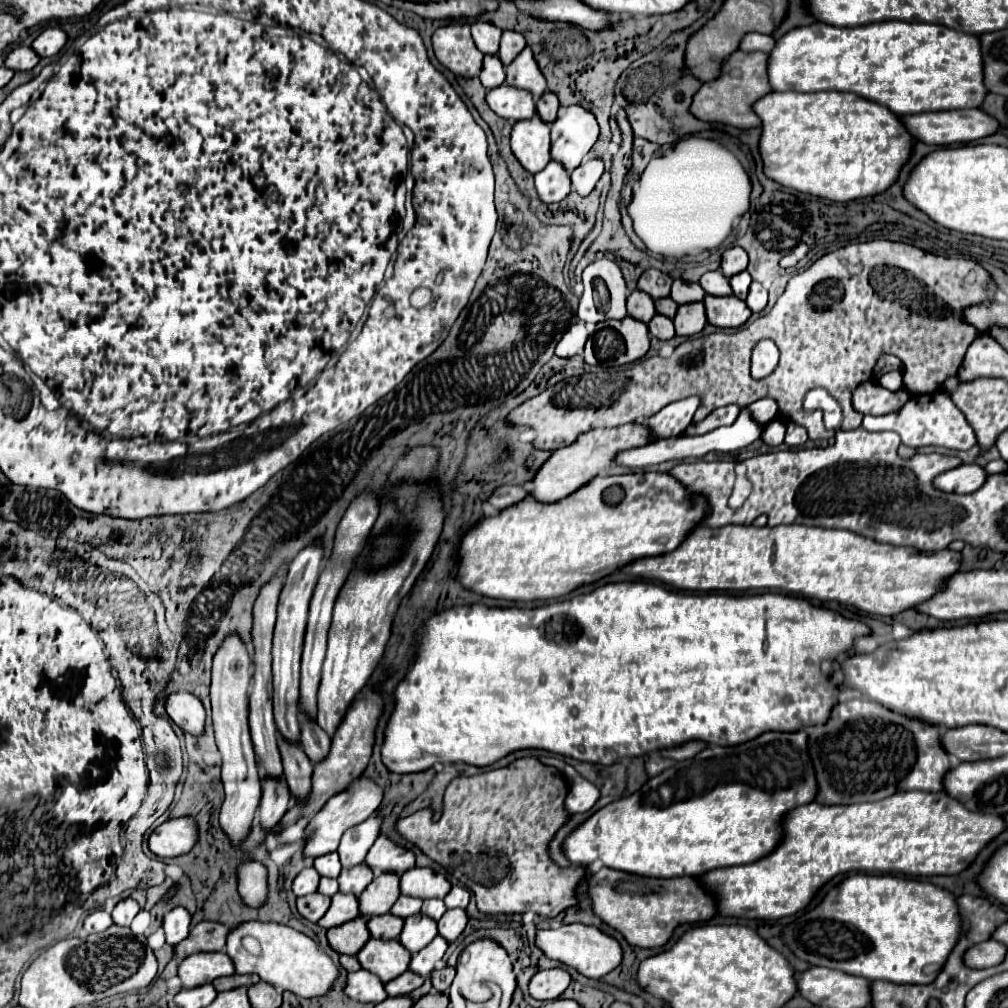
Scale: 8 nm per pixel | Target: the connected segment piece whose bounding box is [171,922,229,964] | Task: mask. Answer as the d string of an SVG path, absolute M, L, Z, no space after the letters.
M199 922L197 926L191 928L189 938L185 938L185 942L179 942L173 948L175 956L171 960L179 964L183 958L195 952L223 952L227 932L229 928L219 922Z

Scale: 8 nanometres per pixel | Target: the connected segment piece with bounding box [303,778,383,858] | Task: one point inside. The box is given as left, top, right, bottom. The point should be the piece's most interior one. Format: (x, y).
(322, 835)

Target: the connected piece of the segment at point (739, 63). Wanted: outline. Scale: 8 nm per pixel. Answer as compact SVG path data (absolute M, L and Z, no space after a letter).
M741 50L733 52L721 64L719 78L705 82L697 90L697 94L693 96L693 102L691 102L691 114L703 122L719 122L719 124L729 124L735 128L761 126L761 120L753 114L751 104L771 92L765 66L767 66L767 54L763 54L763 52L751 52L751 54L741 52Z

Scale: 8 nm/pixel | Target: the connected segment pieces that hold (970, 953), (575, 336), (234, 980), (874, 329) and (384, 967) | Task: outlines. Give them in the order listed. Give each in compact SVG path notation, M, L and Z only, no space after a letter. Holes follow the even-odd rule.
M987 940L987 942L971 946L965 952L963 962L969 968L991 968L991 966L997 966L1005 958L1005 952L1007 952L1007 946L995 940Z
M575 322L575 324L563 334L563 338L557 342L555 354L561 356L561 358L571 358L571 356L575 356L577 352L583 350L587 338L589 338L589 334L587 334L585 326L583 326L581 322Z
M231 974L231 976L223 976L223 978L217 978L213 980L213 986L223 992L223 990L233 990L233 988L239 988L239 986L253 986L259 982L259 976L257 974L249 974L249 976L239 976L239 974Z
M871 240L871 242L863 242L863 244L851 244L851 246L845 246L845 248L839 248L839 250L833 250L829 254L825 254L823 258L819 258L813 266L809 266L805 272L801 274L795 274L785 292L779 296L779 300L775 302L775 306L771 308L771 312L767 312L765 316L757 318L753 324L749 324L747 328L743 330L737 330L733 334L723 334L723 332L715 332L715 334L709 334L709 336L695 336L695 338L689 338L685 340L681 346L675 348L675 352L669 356L669 358L661 358L661 356L651 356L651 358L643 358L639 362L635 362L635 368L621 368L621 370L613 370L613 372L595 372L595 374L583 374L583 376L573 376L573 378L565 378L561 380L559 384L555 384L553 388L547 388L543 390L541 394L537 394L535 398L529 398L525 400L521 406L513 408L509 414L507 414L507 424L513 424L513 426L529 426L537 432L537 438L533 440L533 448L537 450L557 450L561 446L567 446L575 440L577 434L581 432L589 432L589 430L595 430L595 428L615 428L615 426L623 426L623 424L629 424L629 422L641 422L649 416L653 416L657 410L661 410L663 406L671 404L671 402L677 402L677 400L683 400L683 398L689 398L689 396L699 396L701 398L701 406L697 408L697 420L703 420L705 416L709 416L715 408L721 408L721 406L727 406L727 404L737 404L741 408L749 406L751 402L759 400L759 398L773 398L777 404L779 404L779 416L783 422L797 422L799 426L807 428L809 432L809 438L811 440L829 440L835 436L833 430L827 430L825 424L823 424L823 412L821 410L811 410L807 412L803 408L803 398L809 390L813 388L825 388L843 408L843 422L841 422L841 430L855 430L861 426L863 422L863 414L859 414L857 410L853 410L853 390L861 384L861 382L869 382L873 380L873 368L875 364L879 362L879 358L883 354L893 354L897 356L901 362L903 362L903 386L911 392L911 394L933 394L937 392L947 378L955 376L955 372L959 370L959 364L967 352L967 348L971 346L971 342L981 336L981 332L977 332L975 326L971 326L969 322L965 322L963 318L963 312L971 306L971 304L983 304L989 298L989 288L987 284L991 284L993 278L991 274L981 266L977 264L975 260L963 260L963 258L943 258L943 256L933 256L933 254L925 254L923 250L915 248L915 246L909 246L909 244L903 244L903 242L889 242L889 240ZM761 340L773 340L781 352L781 358L779 358L779 364L777 368L763 380L751 380L749 376L749 362L751 362L751 352L755 348L757 342Z
M371 938L367 946L357 954L357 960L363 970L377 974L377 978L381 978L381 982L385 984L407 970L411 954L399 944L399 940Z

